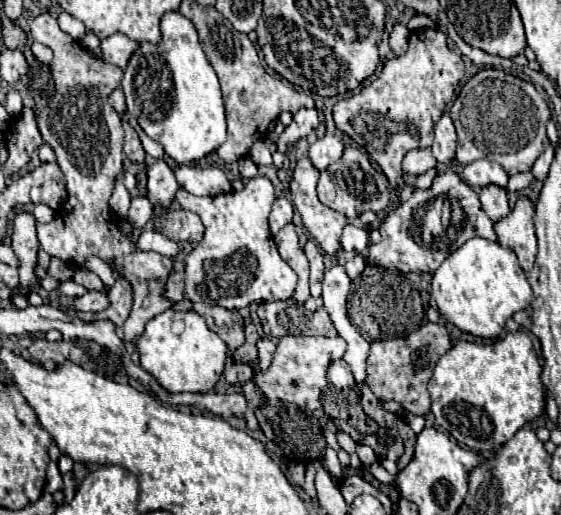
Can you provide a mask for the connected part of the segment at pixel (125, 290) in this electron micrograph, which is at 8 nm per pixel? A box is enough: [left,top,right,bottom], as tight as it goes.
[76,275,132,327]

